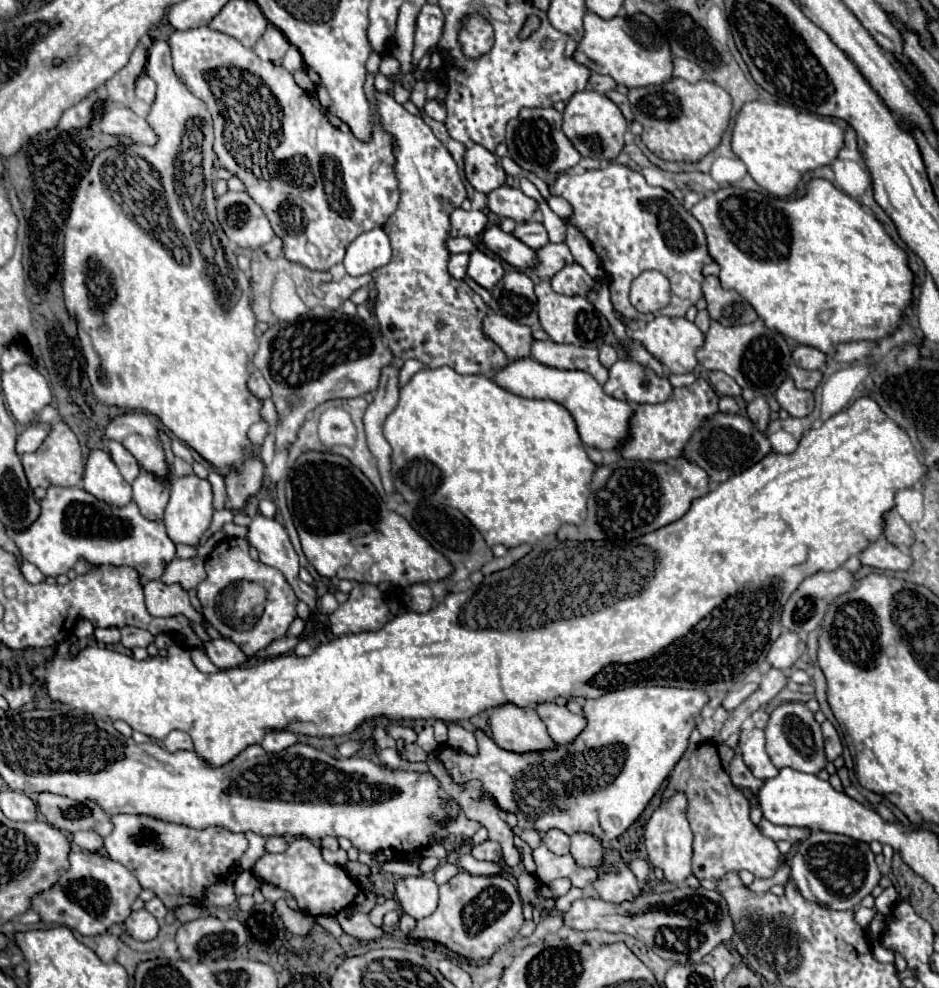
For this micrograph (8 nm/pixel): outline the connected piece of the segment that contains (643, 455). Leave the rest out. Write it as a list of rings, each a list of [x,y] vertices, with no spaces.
[[[698,378],[694,384],[684,388],[674,388],[670,400],[660,404],[640,404],[634,410],[630,420],[630,442],[622,444],[620,454],[624,458],[638,458],[638,460],[670,460],[680,458],[684,452],[686,442],[690,440],[692,432],[704,424],[704,420],[718,412],[718,394],[714,388],[704,380]]]

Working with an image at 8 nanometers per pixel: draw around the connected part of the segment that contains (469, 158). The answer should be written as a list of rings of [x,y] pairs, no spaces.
[[[474,144],[464,156],[466,180],[482,194],[488,194],[506,184],[506,172],[500,168],[496,154],[488,152],[484,146]]]

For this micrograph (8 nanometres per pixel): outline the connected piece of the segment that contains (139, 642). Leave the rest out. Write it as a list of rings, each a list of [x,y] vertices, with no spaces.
[[[124,626],[122,630],[122,646],[126,648],[148,648],[148,644],[154,642],[154,636],[148,632],[148,630],[142,630],[142,628],[134,628],[134,626]]]

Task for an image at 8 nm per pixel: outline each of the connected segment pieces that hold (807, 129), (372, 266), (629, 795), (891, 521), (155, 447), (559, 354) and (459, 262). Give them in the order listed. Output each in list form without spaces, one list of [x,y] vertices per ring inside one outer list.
[[[748,102],[740,110],[732,134],[732,150],[734,154],[746,164],[748,174],[770,194],[782,198],[782,196],[792,196],[798,190],[800,180],[804,178],[806,172],[822,168],[832,164],[838,158],[838,152],[844,146],[844,132],[831,117],[818,116],[812,112],[792,108],[791,104],[768,102]]]
[[[382,228],[360,234],[346,250],[344,266],[350,276],[362,276],[390,262],[390,240]]]
[[[632,686],[616,692],[608,692],[596,700],[586,700],[584,716],[588,726],[582,734],[566,746],[558,746],[548,752],[514,754],[502,750],[492,738],[482,730],[476,732],[480,752],[468,756],[462,750],[446,748],[442,750],[442,760],[458,784],[468,780],[482,780],[484,790],[494,798],[494,802],[518,816],[520,828],[552,830],[558,828],[566,834],[588,832],[602,842],[612,842],[618,838],[646,808],[654,792],[668,778],[676,762],[688,748],[690,732],[696,728],[696,716],[708,704],[708,696],[700,690],[668,688],[668,686]]]
[[[890,510],[886,514],[886,528],[884,528],[884,536],[890,544],[898,546],[898,548],[910,548],[914,544],[914,532],[906,522],[900,518],[900,514],[896,510]]]
[[[144,412],[122,414],[106,426],[106,438],[120,442],[138,460],[142,470],[168,484],[166,478],[170,476],[170,468],[152,416]]]
[[[536,340],[532,346],[532,358],[544,366],[558,370],[582,370],[594,376],[600,384],[608,380],[608,370],[598,360],[596,348],[582,348],[574,344],[556,344],[552,340]]]
[[[452,254],[450,262],[448,262],[448,270],[456,280],[462,280],[466,276],[466,268],[468,268],[468,260],[470,254]]]

